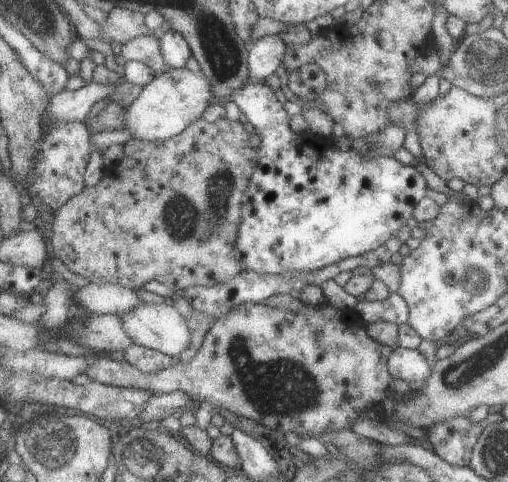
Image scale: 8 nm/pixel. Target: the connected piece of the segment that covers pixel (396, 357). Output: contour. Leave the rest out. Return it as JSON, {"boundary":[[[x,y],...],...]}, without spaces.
{"boundary":[[[397,346],[387,361],[392,379],[404,379],[412,386],[419,386],[431,374],[432,362],[416,348],[402,348]]]}

